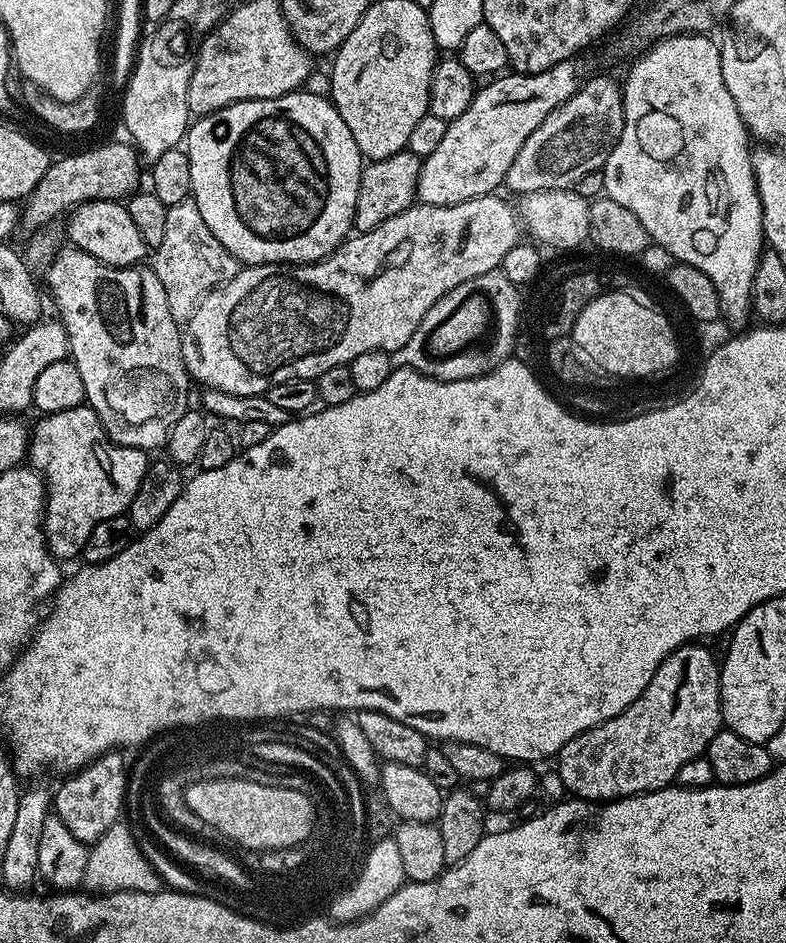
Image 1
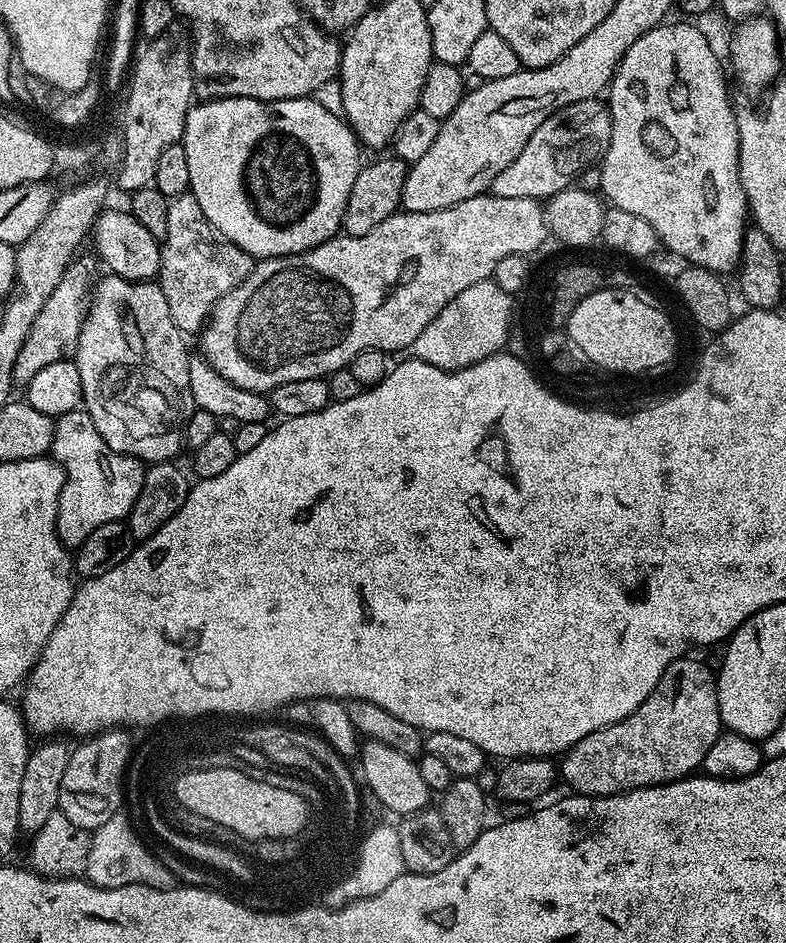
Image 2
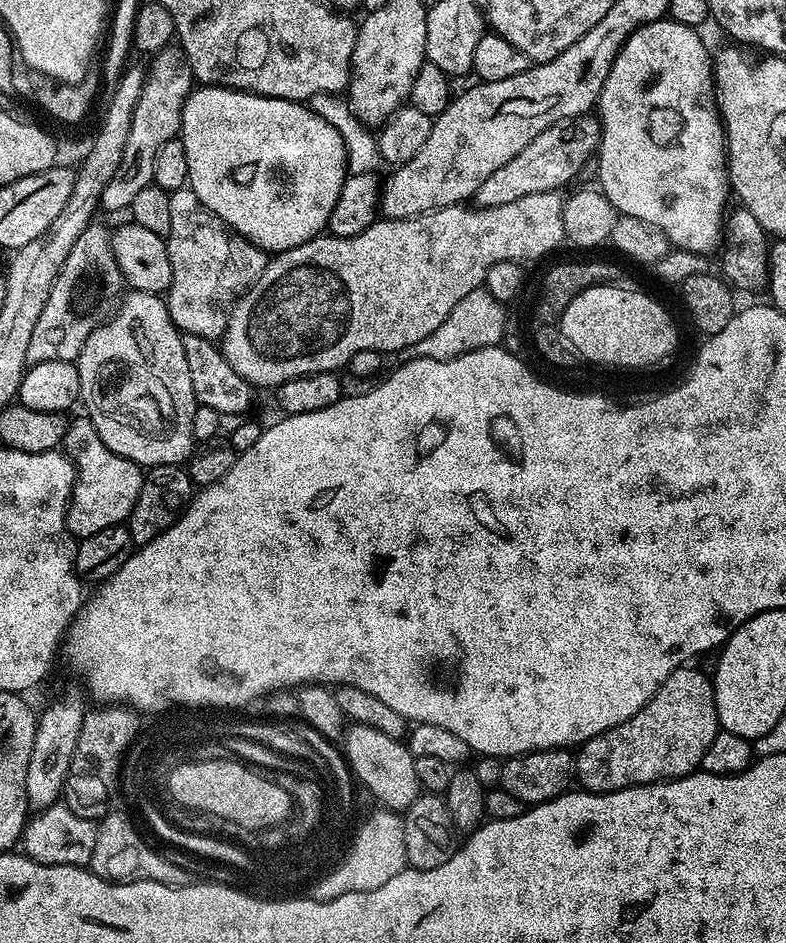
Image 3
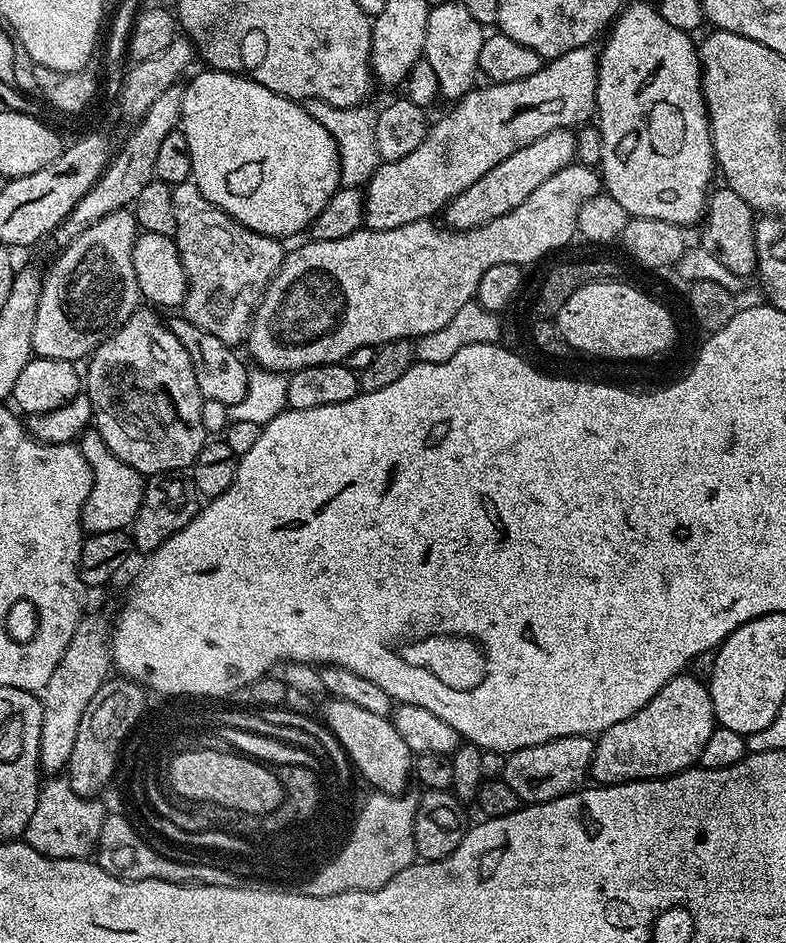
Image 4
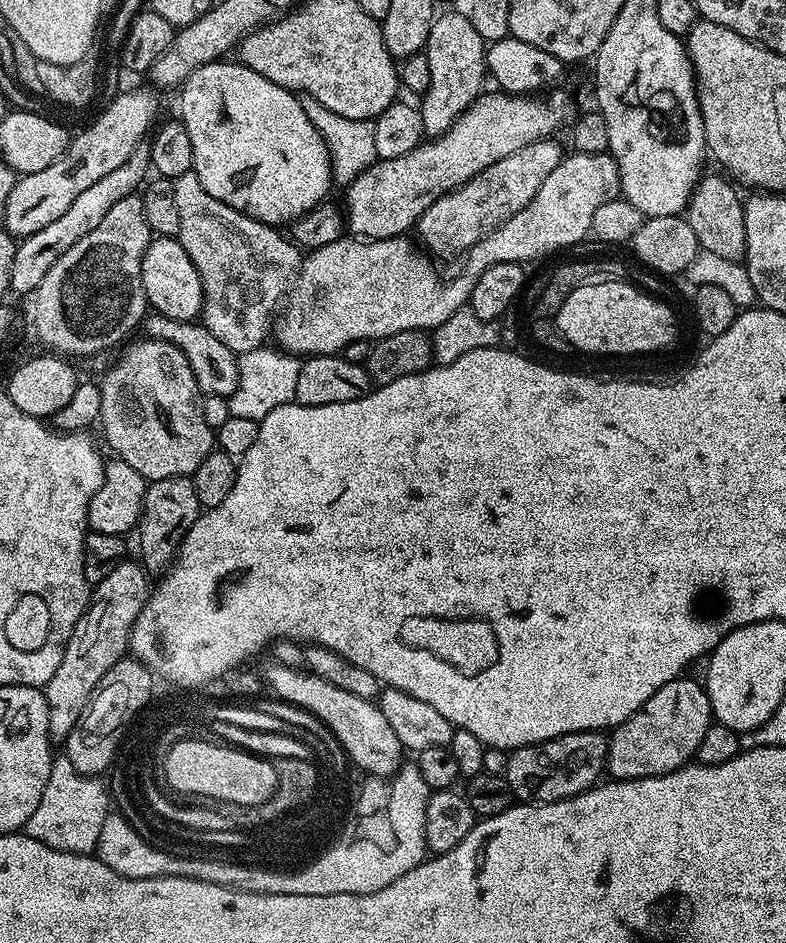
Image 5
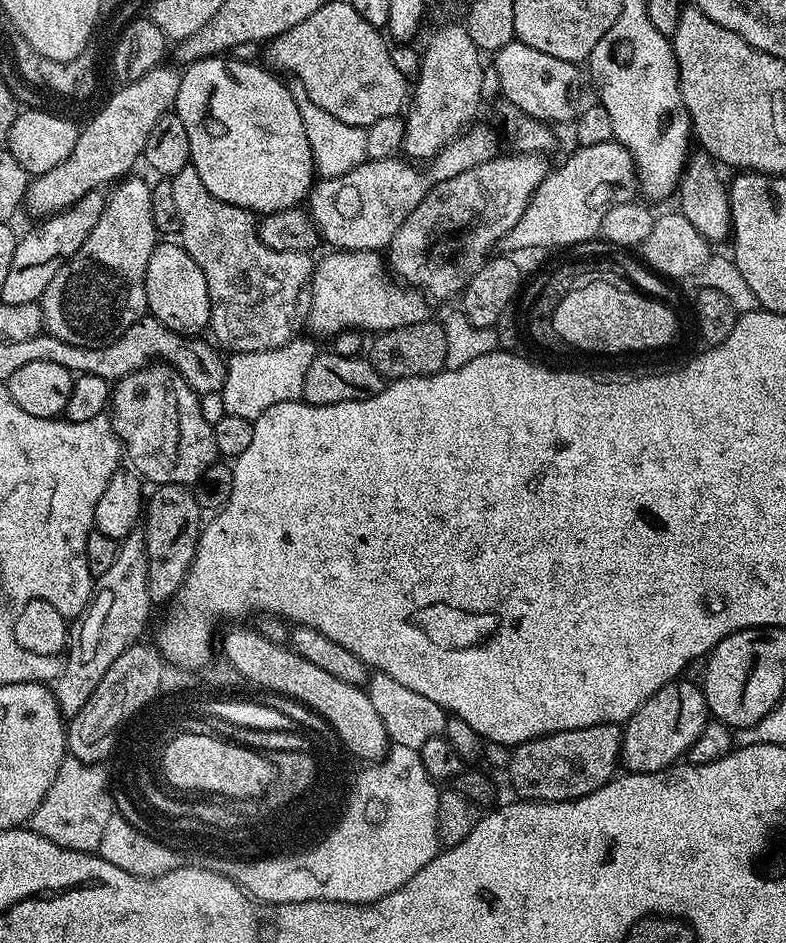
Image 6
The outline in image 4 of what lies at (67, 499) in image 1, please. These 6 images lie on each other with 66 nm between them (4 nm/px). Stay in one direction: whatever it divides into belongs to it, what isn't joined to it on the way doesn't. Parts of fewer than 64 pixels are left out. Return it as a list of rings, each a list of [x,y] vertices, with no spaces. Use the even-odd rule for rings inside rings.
[[[95,430],[85,432],[78,441],[78,447],[92,471],[92,489],[82,506],[80,515],[83,531],[91,534],[127,529],[138,514],[138,506],[142,506],[145,477],[112,453],[106,442],[102,442],[99,432]]]

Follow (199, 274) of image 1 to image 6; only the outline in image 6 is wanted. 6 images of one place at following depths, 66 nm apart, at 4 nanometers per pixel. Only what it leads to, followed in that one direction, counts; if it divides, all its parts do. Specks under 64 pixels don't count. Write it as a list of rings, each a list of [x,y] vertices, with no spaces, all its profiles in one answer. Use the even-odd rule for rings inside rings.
[[[191,166],[178,170],[176,176],[171,177],[172,189],[174,190],[174,199],[178,205],[178,218],[180,219],[180,231],[178,233],[179,243],[183,244],[184,249],[190,254],[190,258],[194,258],[194,262],[198,262],[198,270],[202,270],[202,274],[206,274],[206,290],[210,290],[210,333],[211,339],[215,341],[221,349],[227,350],[229,353],[240,352],[256,352],[270,351],[276,347],[282,347],[289,340],[293,339],[292,319],[296,316],[296,299],[300,296],[300,291],[305,291],[306,285],[312,279],[312,270],[314,260],[309,253],[306,252],[283,252],[282,250],[272,250],[270,246],[266,246],[260,240],[258,231],[258,220],[253,213],[246,208],[239,208],[230,202],[222,202],[218,198],[214,198],[214,194],[210,194],[210,190],[206,190],[202,178],[198,178],[198,170],[194,170]]]

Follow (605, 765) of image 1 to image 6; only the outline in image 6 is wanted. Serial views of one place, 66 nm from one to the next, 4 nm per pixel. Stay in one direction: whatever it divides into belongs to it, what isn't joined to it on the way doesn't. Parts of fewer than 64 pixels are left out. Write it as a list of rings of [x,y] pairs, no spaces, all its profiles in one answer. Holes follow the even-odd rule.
[[[677,678],[671,680],[666,686],[662,686],[662,690],[658,690],[652,695],[646,702],[642,702],[642,706],[634,715],[627,720],[623,725],[622,735],[620,738],[620,759],[623,767],[629,772],[662,772],[666,768],[671,768],[687,753],[690,746],[694,746],[694,738],[698,738],[698,734],[702,734],[702,726],[706,726],[706,722],[710,719],[710,713],[708,710],[708,703],[704,697],[703,687],[699,683],[691,684],[690,681],[684,680],[685,678]]]

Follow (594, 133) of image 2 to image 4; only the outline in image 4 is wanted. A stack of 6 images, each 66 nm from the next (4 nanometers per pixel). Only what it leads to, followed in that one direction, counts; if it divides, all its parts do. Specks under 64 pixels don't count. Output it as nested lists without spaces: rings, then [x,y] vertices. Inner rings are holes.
[[[566,128],[554,130],[530,142],[530,146],[510,154],[506,162],[498,162],[498,166],[482,174],[482,178],[478,178],[470,190],[462,190],[462,194],[455,196],[443,209],[443,223],[455,231],[465,232],[467,228],[477,228],[494,218],[502,218],[502,214],[522,206],[522,202],[526,202],[526,198],[530,198],[530,194],[534,194],[534,190],[538,190],[546,178],[576,159],[576,132]]]

